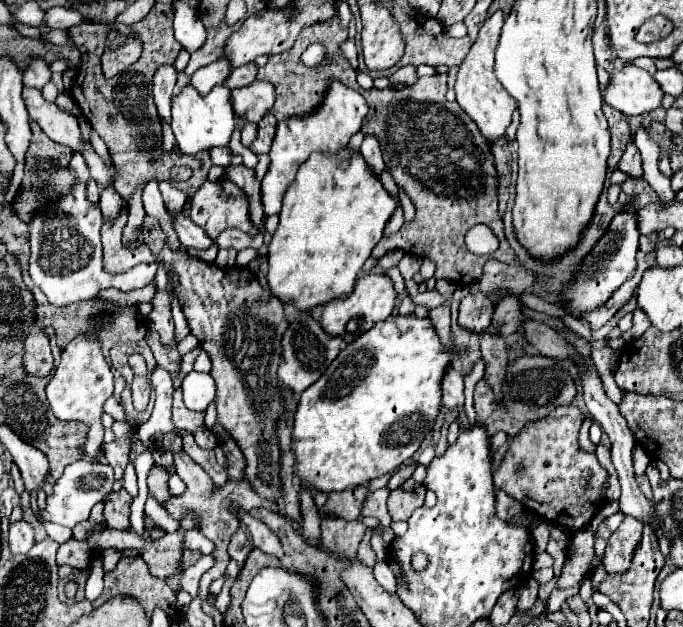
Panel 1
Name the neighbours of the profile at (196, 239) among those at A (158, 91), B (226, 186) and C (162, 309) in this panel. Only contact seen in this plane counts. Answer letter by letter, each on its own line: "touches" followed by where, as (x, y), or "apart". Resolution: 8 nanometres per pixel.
A: apart
B: touches (205, 234)
C: apart

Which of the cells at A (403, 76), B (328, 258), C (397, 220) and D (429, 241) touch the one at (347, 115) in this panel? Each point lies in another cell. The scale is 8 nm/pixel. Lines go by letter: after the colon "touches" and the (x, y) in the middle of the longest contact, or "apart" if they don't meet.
A: apart
B: touches (298, 170)
C: apart
D: touches (366, 114)

